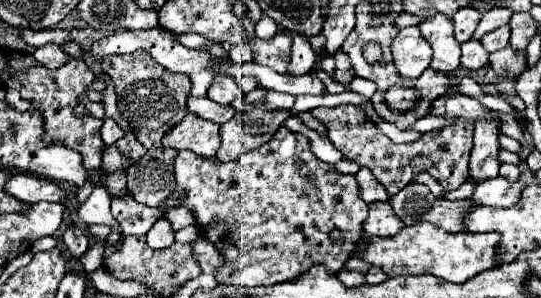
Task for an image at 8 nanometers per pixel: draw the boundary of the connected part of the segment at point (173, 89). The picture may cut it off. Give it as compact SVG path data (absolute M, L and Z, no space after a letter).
M138 49L130 55L110 55L102 61L104 73L108 73L116 85L118 95L118 109L128 121L134 137L146 147L158 147L160 139L176 127L188 113L186 99L190 93L190 79L180 73L170 73L156 63L146 49Z

